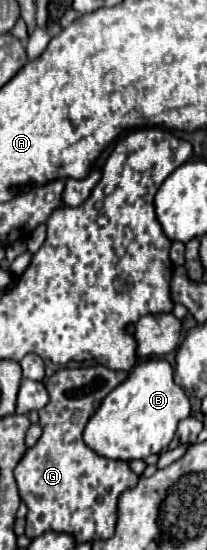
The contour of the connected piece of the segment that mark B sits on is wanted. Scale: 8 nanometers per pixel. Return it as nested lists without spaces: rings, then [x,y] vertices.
[[[165,359],[139,361],[129,377],[117,385],[89,419],[83,439],[101,457],[107,459],[145,459],[169,447],[177,433],[177,423],[191,413],[185,391],[173,381],[173,367]]]

